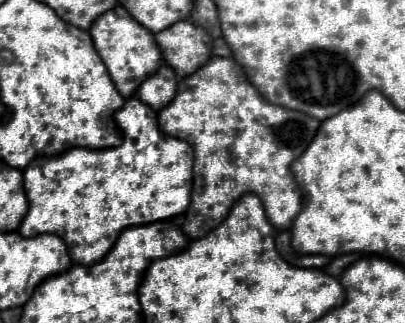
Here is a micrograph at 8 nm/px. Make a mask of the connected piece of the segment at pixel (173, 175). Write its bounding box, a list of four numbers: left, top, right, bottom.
[19,97,193,267]

